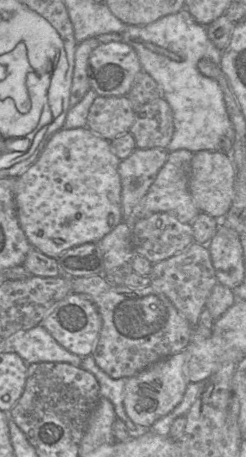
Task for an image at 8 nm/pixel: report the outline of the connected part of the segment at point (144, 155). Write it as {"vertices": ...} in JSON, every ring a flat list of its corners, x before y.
{"vertices":[[137,148,118,168,121,180,121,206,123,222,134,225,133,209,147,194,158,172,168,159,167,149]]}

